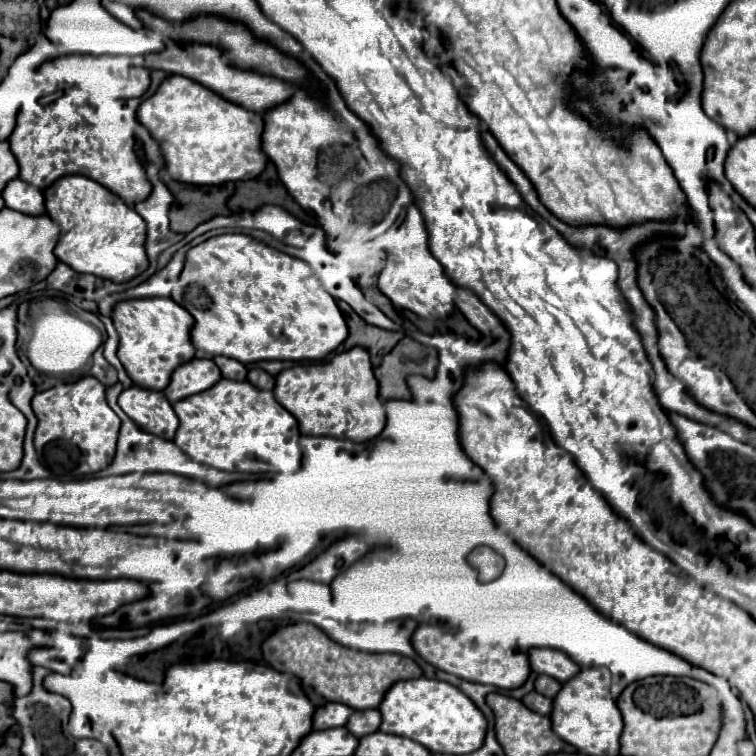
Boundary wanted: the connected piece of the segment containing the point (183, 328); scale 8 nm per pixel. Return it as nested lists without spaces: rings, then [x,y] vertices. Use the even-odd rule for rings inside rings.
[[[148,298],[148,300],[126,300],[114,308],[114,328],[120,336],[118,356],[124,364],[132,382],[140,388],[164,390],[170,382],[172,372],[194,358],[194,346],[188,334],[188,320],[192,316],[178,306],[174,300]]]

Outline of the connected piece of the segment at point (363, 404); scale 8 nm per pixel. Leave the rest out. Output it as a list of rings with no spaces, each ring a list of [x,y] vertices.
[[[352,348],[336,354],[328,362],[298,364],[282,370],[276,376],[274,398],[288,410],[300,424],[306,436],[334,436],[352,442],[368,442],[376,438],[386,424],[384,406],[378,398],[378,382],[366,348]]]

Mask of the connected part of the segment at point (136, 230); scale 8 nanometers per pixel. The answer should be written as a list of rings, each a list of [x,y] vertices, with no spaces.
[[[64,176],[64,178],[56,180],[56,184],[52,184],[52,188],[48,188],[44,192],[44,198],[46,198],[48,216],[52,220],[56,220],[56,224],[62,230],[60,244],[56,246],[56,256],[60,262],[68,262],[78,272],[96,274],[104,280],[108,278],[118,284],[136,278],[138,274],[142,274],[148,268],[148,256],[146,256],[146,248],[144,248],[146,224],[144,224],[144,220],[140,220],[136,210],[130,208],[128,204],[124,204],[124,200],[120,200],[116,194],[112,194],[104,186],[100,186],[94,180],[88,180],[84,176]]]

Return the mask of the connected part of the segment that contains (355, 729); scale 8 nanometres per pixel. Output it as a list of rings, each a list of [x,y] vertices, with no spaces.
[[[368,710],[368,712],[354,712],[352,720],[348,720],[346,728],[354,736],[362,738],[362,736],[376,732],[380,728],[380,724],[382,724],[382,714],[378,710]]]

